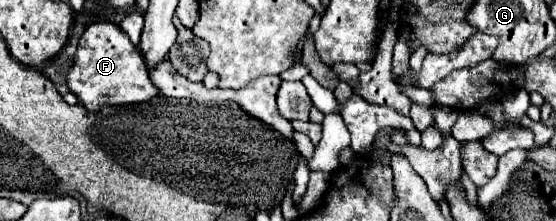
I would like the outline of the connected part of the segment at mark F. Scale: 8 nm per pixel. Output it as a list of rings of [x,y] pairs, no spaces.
[[[94,22],[86,28],[78,42],[74,64],[66,76],[66,82],[68,88],[78,96],[80,104],[90,112],[98,112],[100,106],[148,102],[150,98],[158,96],[148,72],[144,72],[140,50],[130,42],[128,34],[112,22]]]

